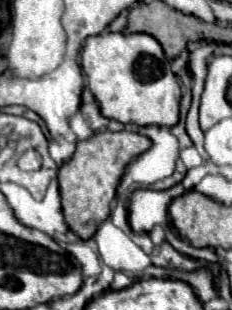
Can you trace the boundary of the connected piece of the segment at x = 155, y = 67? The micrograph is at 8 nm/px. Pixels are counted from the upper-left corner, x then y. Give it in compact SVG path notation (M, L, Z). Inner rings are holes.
M149 34L89 36L81 50L81 70L105 118L137 126L175 126L179 122L181 90L159 42Z

